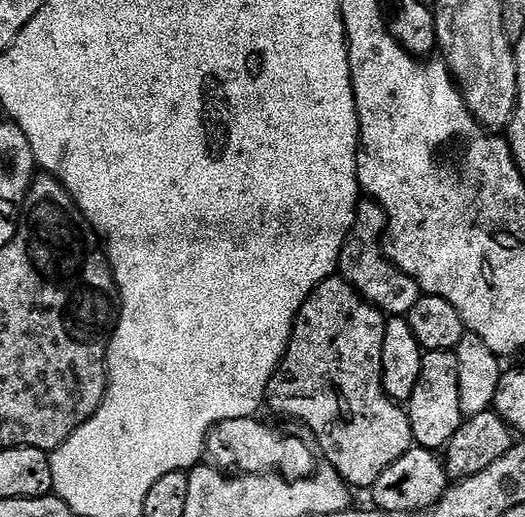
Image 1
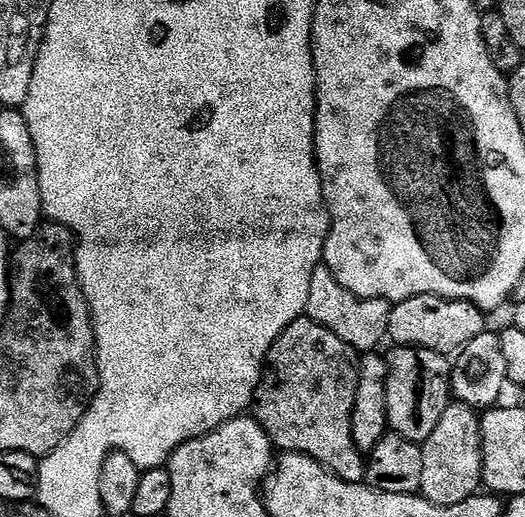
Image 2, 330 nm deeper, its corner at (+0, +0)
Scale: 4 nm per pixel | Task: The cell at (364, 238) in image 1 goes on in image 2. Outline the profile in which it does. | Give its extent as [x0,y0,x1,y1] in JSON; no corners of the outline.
[307,263,392,354]

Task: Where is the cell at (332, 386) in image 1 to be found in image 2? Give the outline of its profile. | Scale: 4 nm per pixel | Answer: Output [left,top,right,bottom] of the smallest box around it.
[254,314,366,484]

